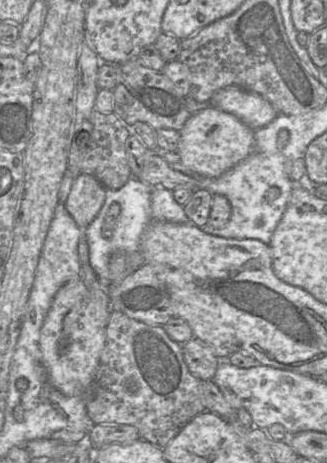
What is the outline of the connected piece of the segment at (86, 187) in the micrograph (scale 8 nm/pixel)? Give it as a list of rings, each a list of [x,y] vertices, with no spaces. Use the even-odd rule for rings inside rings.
[[[79,174],[75,177],[65,207],[82,230],[99,213],[105,201],[106,189],[92,175]]]

